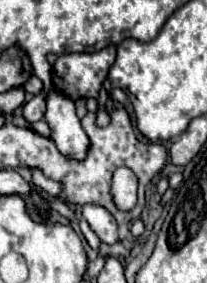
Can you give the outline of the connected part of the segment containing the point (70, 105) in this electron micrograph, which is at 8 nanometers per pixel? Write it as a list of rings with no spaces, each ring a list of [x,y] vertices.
[[[50,91],[46,123],[50,125],[50,131],[52,131],[50,139],[54,141],[54,145],[62,155],[76,161],[86,159],[90,139],[84,133],[80,119],[76,117],[76,107],[72,99],[56,91]]]

